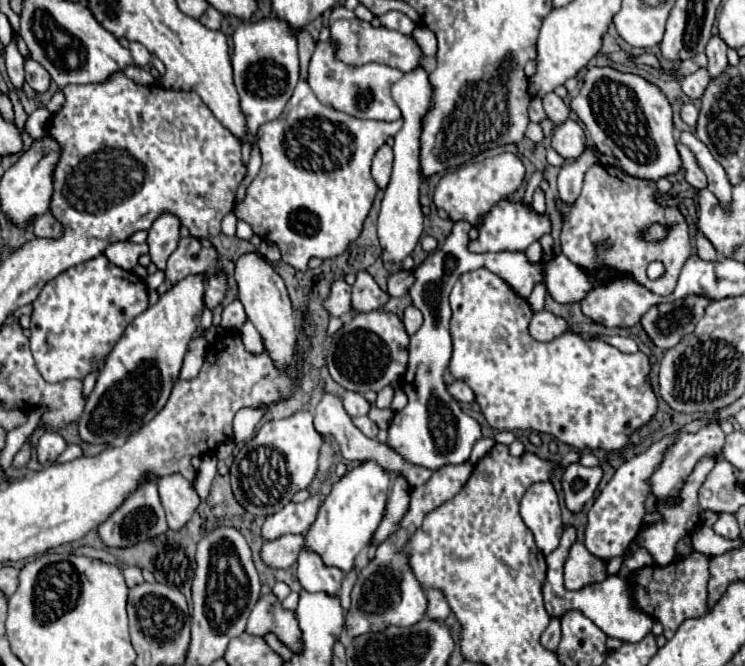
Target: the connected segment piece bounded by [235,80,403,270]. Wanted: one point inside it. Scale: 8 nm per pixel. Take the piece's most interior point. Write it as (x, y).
(314, 190)

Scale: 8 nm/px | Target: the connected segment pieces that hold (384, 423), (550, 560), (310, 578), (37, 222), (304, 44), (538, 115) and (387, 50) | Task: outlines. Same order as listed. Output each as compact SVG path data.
M371 406L371 412L369 412L369 416L379 424L379 428L383 428L383 430L387 430L389 428L389 422L391 422L391 416L393 416L393 412L389 410L389 408L385 408L385 410L379 410L379 408L375 408L375 406Z
M565 528L559 548L547 556L547 578L543 582L543 600L545 600L547 614L555 618L555 614L561 616L567 610L581 610L607 636L619 638L625 644L641 642L647 634L651 634L653 620L651 616L643 612L635 612L635 608L631 608L631 590L629 590L629 584L621 576L609 576L605 578L605 582L589 584L587 588L581 588L579 592L567 592L563 584L555 584L555 580L563 580L563 560L567 558L567 548L573 542L575 542L575 528Z
M303 550L299 554L297 578L307 592L325 592L337 596L343 582L343 572L339 568L323 568L323 562L313 552Z
M51 212L37 216L33 220L33 228L35 228L37 238L61 238L63 236L63 226L53 218Z
M303 28L297 32L297 40L299 40L299 62L301 62L301 78L307 78L307 64L311 60L311 54L315 50L315 40L311 38L311 34Z
M533 98L531 100L531 104L529 104L529 120L531 122L543 122L543 120L547 120L547 114L545 114L545 110L543 110L543 104L541 104L541 98Z
M335 6L329 16L329 30L331 38L339 42L337 56L345 64L367 64L367 62L379 62L387 64L391 68L399 68L401 72L411 72L419 66L423 66L423 52L413 36L405 36L401 32L389 30L389 28L373 28L369 22L363 22L355 16L353 10L345 6Z

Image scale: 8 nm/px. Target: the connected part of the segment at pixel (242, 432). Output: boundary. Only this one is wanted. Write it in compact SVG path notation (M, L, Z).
M245 408L241 410L235 420L233 420L233 428L235 428L235 442L243 442L243 440L249 440L255 426L259 424L263 416L263 410L251 410L251 408Z

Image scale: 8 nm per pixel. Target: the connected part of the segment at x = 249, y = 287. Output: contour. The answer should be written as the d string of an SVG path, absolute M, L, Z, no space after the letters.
M249 252L249 254L239 256L239 260L235 262L235 280L239 286L239 300L247 312L247 318L259 330L259 334L265 342L265 348L269 350L269 356L275 360L275 366L283 368L283 366L291 364L295 358L295 352L297 352L299 320L291 306L283 278L275 272L275 268L271 264L267 264L267 260L261 254Z

